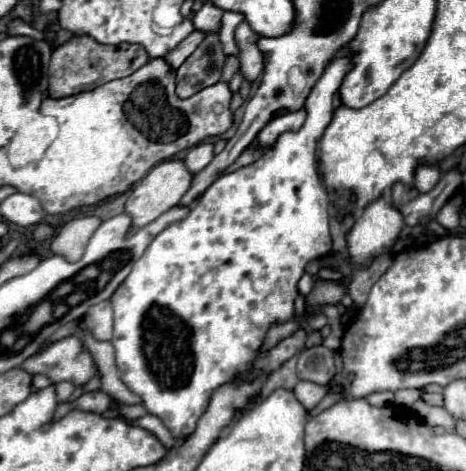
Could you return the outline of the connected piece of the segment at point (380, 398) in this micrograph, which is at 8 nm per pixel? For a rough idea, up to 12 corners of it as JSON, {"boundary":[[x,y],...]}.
{"boundary":[[391,391],[373,393],[367,401],[375,407],[387,407],[393,403]]}

